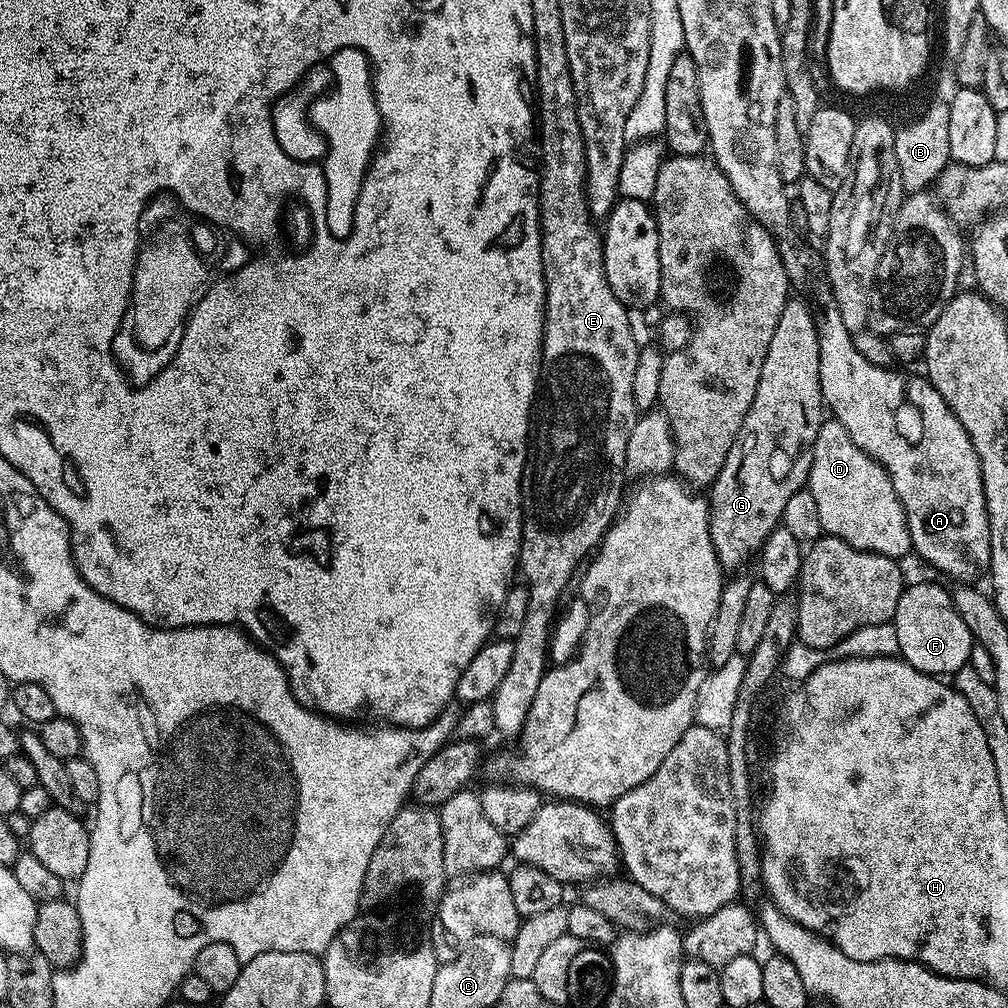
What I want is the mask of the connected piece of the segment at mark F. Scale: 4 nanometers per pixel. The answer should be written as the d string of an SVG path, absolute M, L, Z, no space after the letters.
M912 584L898 598L894 617L896 648L902 659L914 670L937 678L951 677L972 659L973 639L966 622L958 614L951 591L940 584Z

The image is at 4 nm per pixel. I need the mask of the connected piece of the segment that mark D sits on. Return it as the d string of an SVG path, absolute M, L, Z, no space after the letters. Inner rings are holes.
M834 418L825 419L812 451L812 465L806 485L818 505L824 532L845 540L863 552L901 558L913 551L908 518L888 471L868 456L846 434L846 426Z

